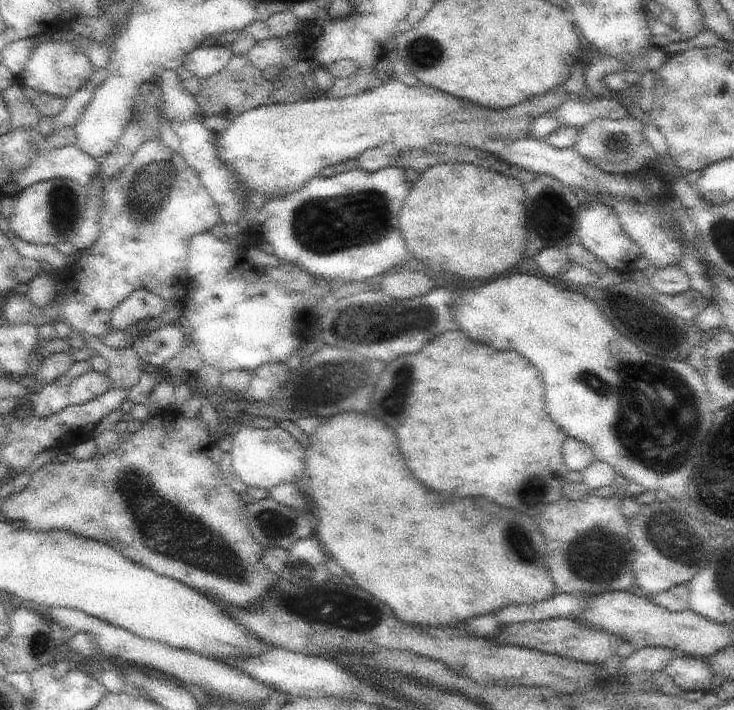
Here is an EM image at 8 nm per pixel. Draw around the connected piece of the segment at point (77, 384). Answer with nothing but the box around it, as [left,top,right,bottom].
[69,369,112,405]

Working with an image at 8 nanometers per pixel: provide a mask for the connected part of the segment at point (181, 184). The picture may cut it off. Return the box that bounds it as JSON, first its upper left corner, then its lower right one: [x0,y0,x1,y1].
[4,138,222,340]

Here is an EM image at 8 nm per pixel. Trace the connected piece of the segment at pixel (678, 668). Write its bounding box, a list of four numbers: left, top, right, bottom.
[662,655,714,694]

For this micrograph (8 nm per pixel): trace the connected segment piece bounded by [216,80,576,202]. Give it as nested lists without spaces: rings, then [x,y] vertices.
[[[388,80],[369,86],[366,92],[359,95],[348,95],[346,98],[330,98],[318,96],[318,98],[305,99],[296,103],[266,104],[259,108],[248,110],[240,116],[236,116],[226,129],[217,132],[216,144],[218,144],[218,156],[234,166],[236,176],[240,176],[244,186],[250,190],[246,196],[252,197],[255,192],[262,193],[266,202],[274,198],[282,198],[288,194],[294,194],[302,190],[312,178],[320,174],[327,166],[337,166],[359,158],[366,150],[374,149],[384,142],[390,142],[397,150],[404,148],[424,149],[433,143],[445,143],[460,148],[485,150],[488,140],[504,140],[504,142],[516,142],[520,138],[530,136],[530,124],[540,114],[550,114],[556,108],[560,108],[564,102],[576,99],[566,88],[566,83],[556,86],[547,94],[537,96],[531,100],[522,102],[517,106],[494,110],[484,108],[478,102],[464,100],[454,94],[436,90],[426,84],[410,87],[401,81]]]

